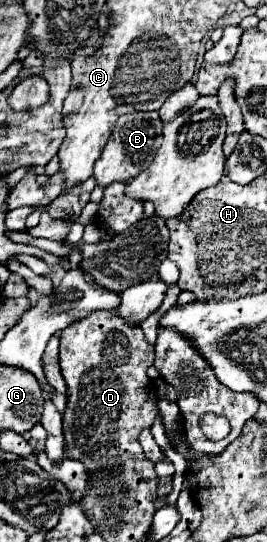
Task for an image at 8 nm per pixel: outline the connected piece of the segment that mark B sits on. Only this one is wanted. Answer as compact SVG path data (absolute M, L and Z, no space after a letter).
M134 112L118 118L114 134L110 136L102 158L94 166L94 180L100 188L112 182L130 182L150 166L162 144L162 120L158 112Z

